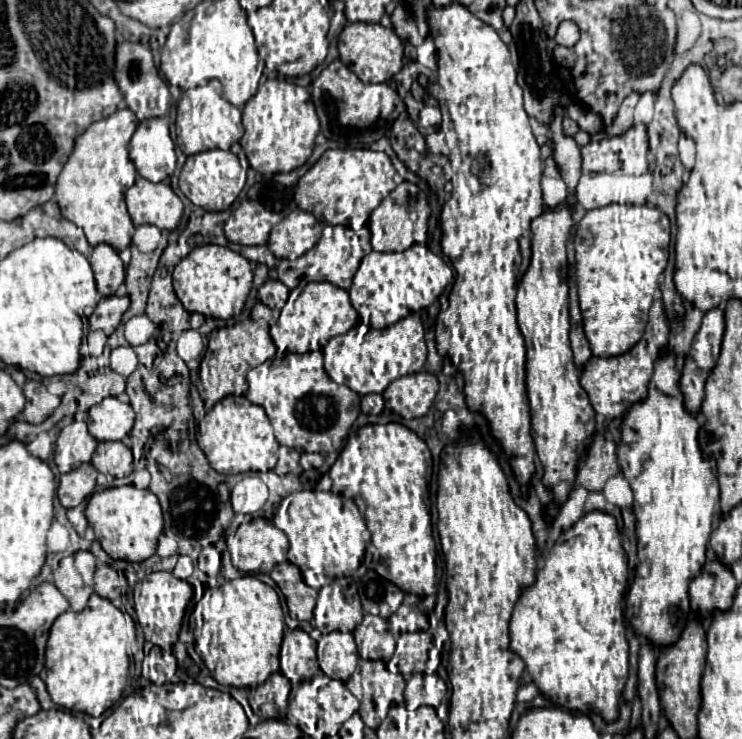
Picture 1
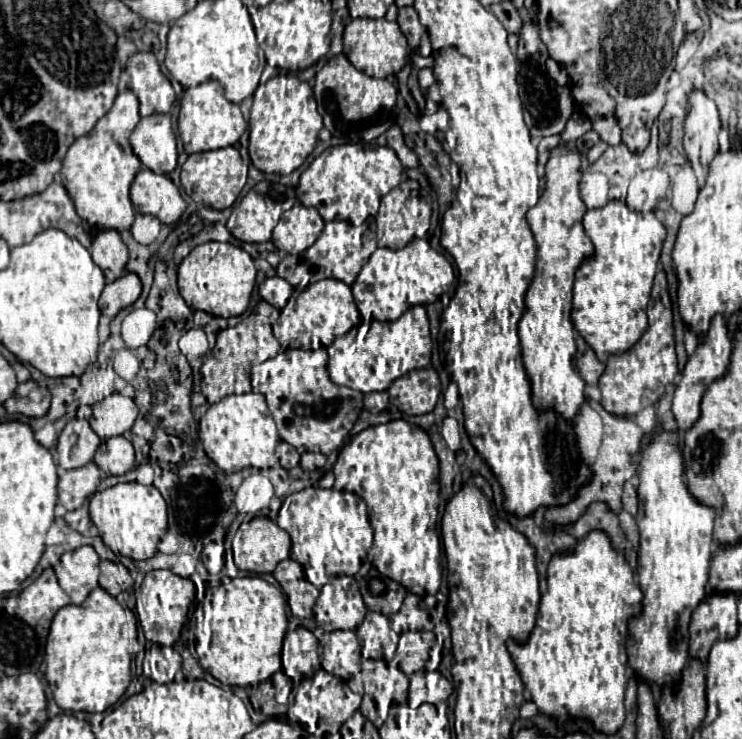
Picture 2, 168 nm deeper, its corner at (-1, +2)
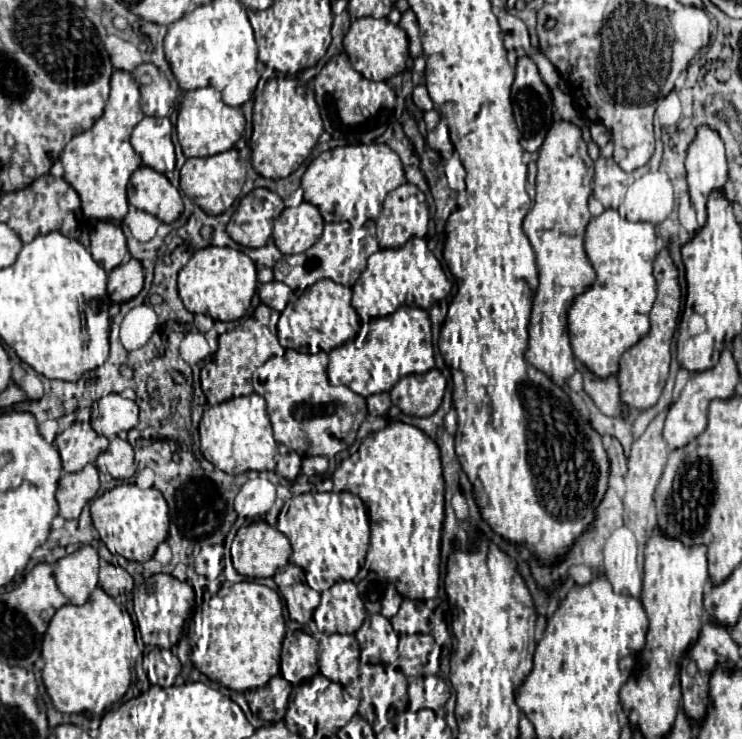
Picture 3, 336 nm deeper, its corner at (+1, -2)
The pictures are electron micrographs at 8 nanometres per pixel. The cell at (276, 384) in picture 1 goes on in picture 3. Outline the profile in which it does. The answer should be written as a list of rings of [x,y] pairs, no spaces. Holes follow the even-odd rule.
[[[287,349],[285,356],[273,356],[263,366],[259,366],[253,372],[253,390],[267,400],[267,412],[273,424],[275,440],[293,452],[297,452],[301,458],[309,456],[325,456],[333,458],[337,452],[347,450],[357,436],[359,424],[367,416],[365,398],[351,392],[347,386],[331,386],[327,380],[327,362],[329,356],[324,351],[317,354],[301,354],[293,349]]]

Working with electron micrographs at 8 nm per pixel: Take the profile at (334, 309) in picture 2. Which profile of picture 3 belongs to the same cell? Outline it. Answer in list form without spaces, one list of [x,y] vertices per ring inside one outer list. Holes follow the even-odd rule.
[[[319,280],[317,284],[309,286],[297,298],[297,302],[288,304],[280,313],[277,337],[285,349],[317,354],[320,351],[331,352],[333,348],[345,344],[349,338],[357,336],[359,328],[359,316],[351,306],[351,288],[333,280]]]

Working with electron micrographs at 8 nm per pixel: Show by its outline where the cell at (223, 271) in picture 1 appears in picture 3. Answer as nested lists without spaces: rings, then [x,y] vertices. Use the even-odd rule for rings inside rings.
[[[207,246],[197,250],[179,272],[179,296],[193,314],[207,314],[213,320],[239,320],[251,304],[257,290],[257,270],[253,260],[233,248]]]

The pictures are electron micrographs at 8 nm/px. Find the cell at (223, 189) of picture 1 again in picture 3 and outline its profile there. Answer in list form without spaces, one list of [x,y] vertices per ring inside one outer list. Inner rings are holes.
[[[234,146],[227,152],[207,156],[207,158],[189,158],[181,168],[181,190],[193,204],[201,206],[207,214],[223,214],[241,194],[245,182],[245,168],[239,162],[239,151]]]

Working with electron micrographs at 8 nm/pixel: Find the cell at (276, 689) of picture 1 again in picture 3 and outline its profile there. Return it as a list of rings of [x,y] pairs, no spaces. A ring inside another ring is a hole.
[[[277,675],[262,688],[246,691],[245,698],[253,714],[269,723],[281,721],[286,713],[293,686]]]

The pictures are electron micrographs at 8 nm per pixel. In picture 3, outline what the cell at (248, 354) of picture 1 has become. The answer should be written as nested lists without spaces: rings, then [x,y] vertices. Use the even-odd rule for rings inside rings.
[[[261,304],[253,312],[253,316],[255,318],[247,318],[237,328],[219,336],[219,348],[213,354],[213,360],[200,372],[201,388],[203,388],[207,402],[211,406],[215,406],[215,400],[217,400],[217,404],[221,404],[229,398],[253,393],[251,384],[253,370],[263,365],[265,360],[269,360],[272,356],[283,356],[285,354],[285,349],[280,345],[277,338],[277,323],[280,312]],[[215,376],[217,376],[217,380],[215,380]],[[215,388],[217,388],[217,392],[215,392]]]

